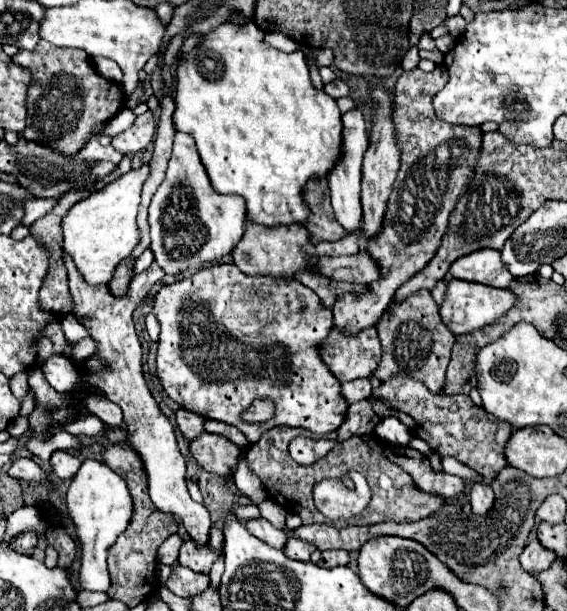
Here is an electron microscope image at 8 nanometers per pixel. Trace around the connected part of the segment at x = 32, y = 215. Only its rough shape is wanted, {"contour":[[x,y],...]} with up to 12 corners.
{"contour":[[25,199],[21,225],[31,227],[59,199]]}

